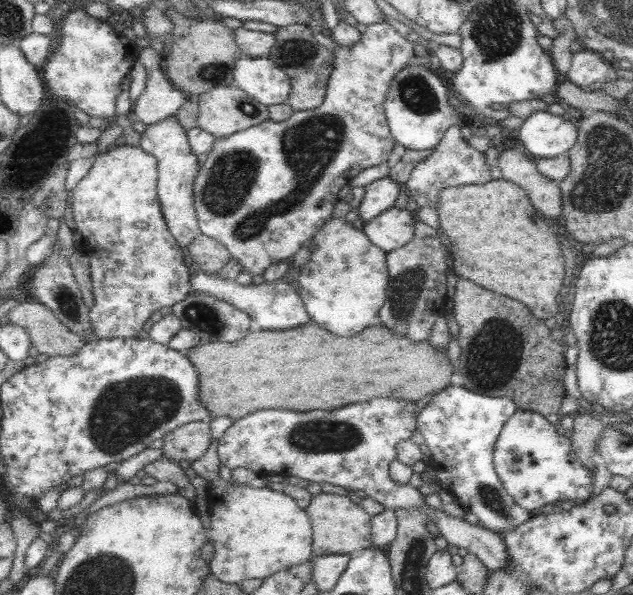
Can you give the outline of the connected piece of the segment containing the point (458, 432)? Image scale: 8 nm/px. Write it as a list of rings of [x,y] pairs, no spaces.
[[[455,383],[433,395],[428,405],[420,410],[417,418],[418,431],[431,452],[430,458],[436,463],[434,468],[437,470],[436,478],[440,481],[440,488],[457,496],[461,505],[468,512],[475,514],[482,526],[497,533],[514,529],[532,516],[507,493],[495,469],[496,441],[503,430],[503,425],[517,409],[518,406],[511,398],[480,394],[473,390],[466,390]]]

